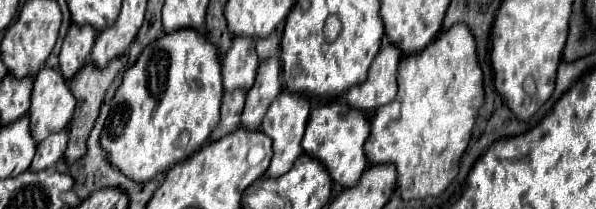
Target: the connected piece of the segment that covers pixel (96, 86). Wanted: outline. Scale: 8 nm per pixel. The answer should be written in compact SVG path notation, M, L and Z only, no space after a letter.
M121 56L121 58L113 60L113 62L109 62L109 66L103 68L103 70L95 68L93 64L87 64L87 66L83 66L83 70L79 70L79 74L75 74L75 78L69 82L69 88L71 88L73 96L77 98L77 106L75 106L73 118L71 118L71 122L69 122L69 146L67 146L67 150L65 150L65 162L67 162L67 164L77 162L77 160L85 154L85 150L87 150L87 148L85 148L85 142L87 142L87 136L89 136L89 132L91 132L91 126L95 124L95 118L99 116L99 106L101 106L101 102L103 102L103 98L105 98L105 92L107 92L107 88L111 86L111 82L115 80L117 72L125 66L125 62L127 62L127 58Z

